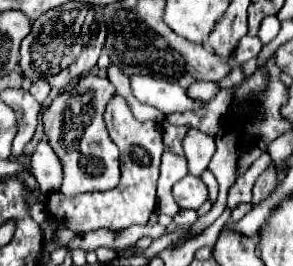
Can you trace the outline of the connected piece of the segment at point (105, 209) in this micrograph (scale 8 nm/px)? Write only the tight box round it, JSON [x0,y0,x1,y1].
[48,96,162,232]

